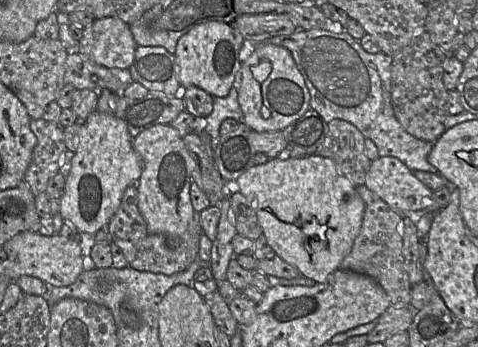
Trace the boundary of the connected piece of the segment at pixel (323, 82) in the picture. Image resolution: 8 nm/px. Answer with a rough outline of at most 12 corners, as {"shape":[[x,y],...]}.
{"shape":[[343,26],[270,37],[328,123],[353,124],[412,171],[433,143],[402,127],[393,58]]}

